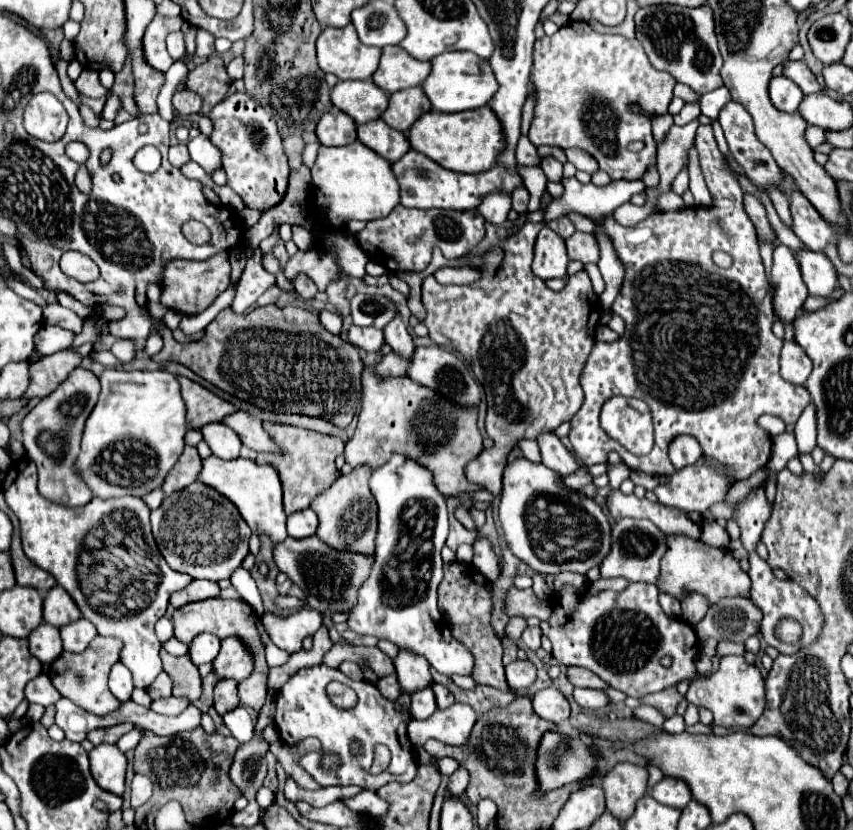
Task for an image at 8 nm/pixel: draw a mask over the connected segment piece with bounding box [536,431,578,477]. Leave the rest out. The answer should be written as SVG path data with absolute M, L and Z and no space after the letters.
M544 431L538 435L538 447L542 453L542 463L554 471L558 471L562 477L568 473L574 473L578 467L576 457L560 443L560 439L552 431Z

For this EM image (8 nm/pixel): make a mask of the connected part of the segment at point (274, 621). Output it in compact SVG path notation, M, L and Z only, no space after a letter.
M304 607L288 617L280 617L274 611L266 611L262 615L262 625L274 645L288 653L296 653L302 649L303 639L313 636L322 627L322 613L312 607Z

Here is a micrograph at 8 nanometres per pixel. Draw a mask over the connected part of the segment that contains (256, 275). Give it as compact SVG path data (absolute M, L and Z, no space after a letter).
M250 251L248 253L248 263L246 263L246 269L242 273L242 279L240 279L240 285L238 285L238 291L236 291L236 299L234 303L230 305L230 309L234 313L244 313L248 307L252 307L256 303L256 299L266 291L270 289L272 285L276 283L276 277L266 273L262 269L262 263L260 263L260 251Z

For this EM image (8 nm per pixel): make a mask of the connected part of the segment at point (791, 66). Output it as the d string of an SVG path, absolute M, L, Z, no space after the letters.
M786 61L784 63L784 77L794 81L802 89L802 93L820 91L816 77L812 75L812 71L808 69L808 65L804 61Z

